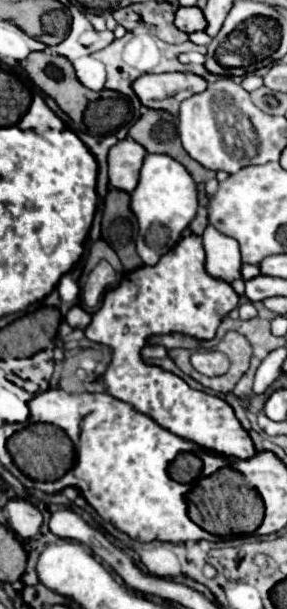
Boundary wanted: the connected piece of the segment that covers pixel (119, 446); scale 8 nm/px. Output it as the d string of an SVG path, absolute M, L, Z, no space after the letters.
M48 389L36 393L28 401L28 409L28 423L38 421L64 427L76 447L76 465L62 479L52 483L32 481L32 489L58 493L66 487L76 487L106 523L112 523L118 531L142 543L154 539L168 543L204 539L204 529L194 525L186 513L184 493L190 487L172 481L166 475L166 467L180 451L190 451L202 459L202 476L207 477L229 464L226 457L204 451L200 445L162 429L148 415L118 401L110 393L70 395L62 389Z

